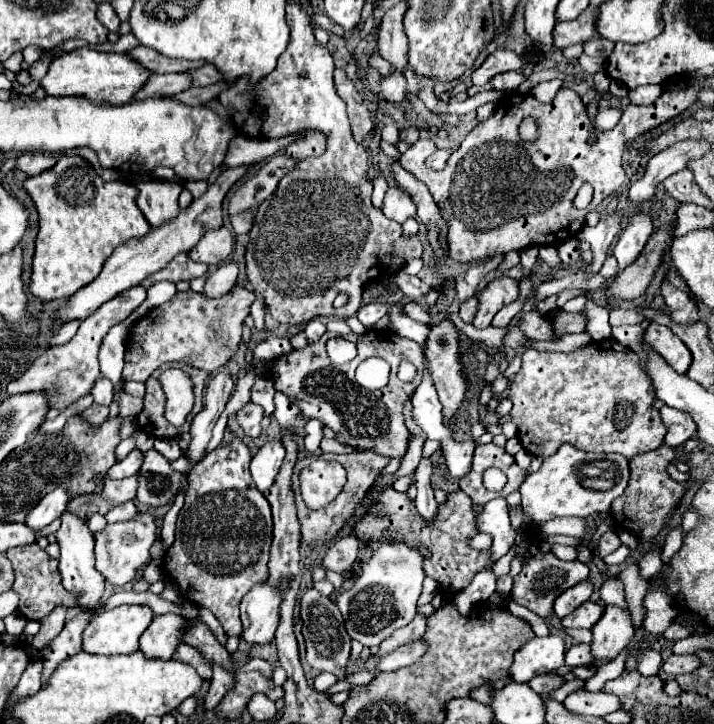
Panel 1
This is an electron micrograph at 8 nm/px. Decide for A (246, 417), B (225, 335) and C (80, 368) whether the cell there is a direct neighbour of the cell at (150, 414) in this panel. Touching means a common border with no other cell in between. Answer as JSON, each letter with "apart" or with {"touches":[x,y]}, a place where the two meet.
{"A":"apart","B":{"touches":[155,369]},"C":"apart"}

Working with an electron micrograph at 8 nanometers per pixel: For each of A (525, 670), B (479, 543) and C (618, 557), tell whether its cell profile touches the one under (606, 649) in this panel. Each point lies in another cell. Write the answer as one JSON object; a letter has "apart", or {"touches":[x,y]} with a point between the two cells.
{"A":"apart","B":"apart","C":"apart"}

